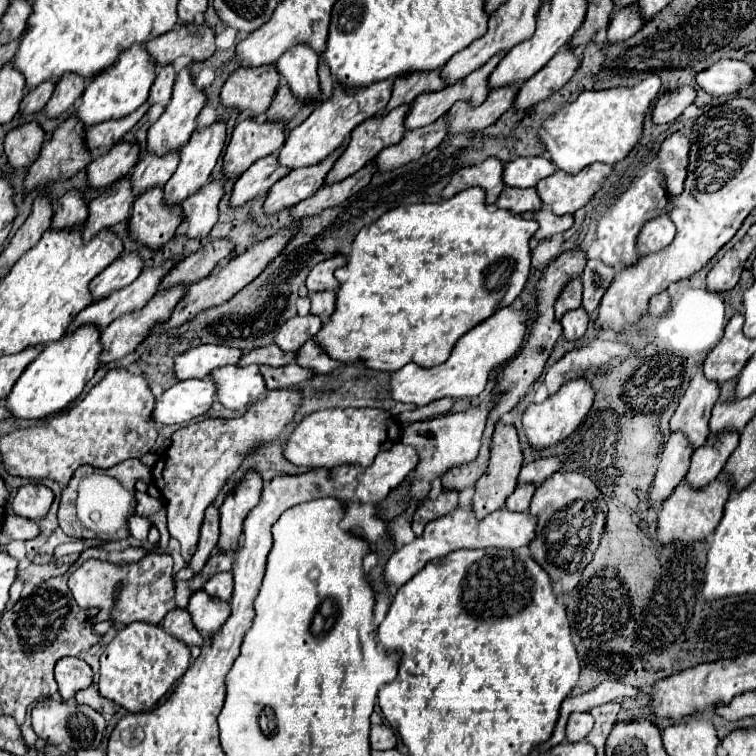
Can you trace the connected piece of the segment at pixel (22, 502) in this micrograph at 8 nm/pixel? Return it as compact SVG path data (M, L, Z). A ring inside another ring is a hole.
M25 484L19 488L19 492L13 500L13 510L17 516L41 520L47 516L51 504L53 504L53 492L47 486Z

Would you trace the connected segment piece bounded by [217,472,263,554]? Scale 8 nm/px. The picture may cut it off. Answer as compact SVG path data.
M251 472L251 474L245 474L241 484L225 498L225 502L219 508L221 512L221 536L217 544L219 552L231 554L239 550L243 520L249 514L249 510L259 504L261 490L263 490L261 476Z

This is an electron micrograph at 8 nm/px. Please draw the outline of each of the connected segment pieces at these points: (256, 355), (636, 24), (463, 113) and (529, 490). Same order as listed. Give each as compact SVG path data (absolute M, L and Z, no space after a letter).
M275 344L271 346L265 346L265 348L257 348L257 350L251 350L247 352L239 366L249 366L249 364L267 364L267 366L273 366L273 368L279 368L279 366L287 366L287 364L293 364L297 362L297 354L293 352L283 352L279 350Z
M631 4L631 6L627 6L611 16L611 22L607 28L607 40L609 40L609 44L627 40L641 26L643 26L643 22L639 22L639 14L635 14L635 4Z
M519 84L497 88L489 92L487 100L473 108L467 102L455 102L451 110L447 112L447 122L449 130L447 134L461 134L461 132L471 132L471 130L485 130L491 126L503 112L507 112L513 106L515 94L517 94Z
M533 484L517 486L515 492L507 498L505 508L507 508L507 510L513 510L513 512L525 512L525 510L529 508L529 502L531 502L533 492L535 492L535 486L533 486Z

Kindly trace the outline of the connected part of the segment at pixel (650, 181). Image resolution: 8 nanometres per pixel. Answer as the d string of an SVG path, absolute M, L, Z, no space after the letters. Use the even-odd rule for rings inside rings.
M649 170L647 174L643 174L637 182L633 182L631 188L627 188L619 200L601 216L599 224L597 224L597 240L603 248L601 252L601 262L615 268L615 272L621 272L623 268L629 268L633 264L637 264L639 254L637 254L637 236L641 232L641 228L657 216L669 214L673 210L673 200L671 194L665 188L665 176L659 170Z

